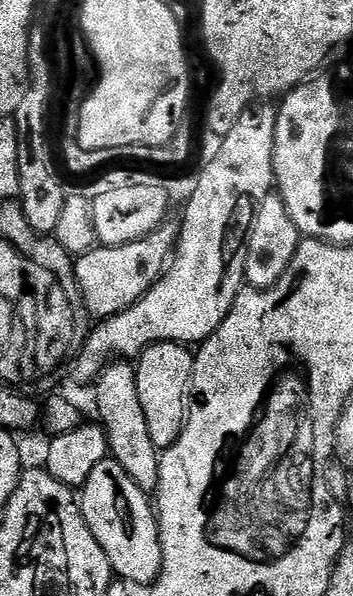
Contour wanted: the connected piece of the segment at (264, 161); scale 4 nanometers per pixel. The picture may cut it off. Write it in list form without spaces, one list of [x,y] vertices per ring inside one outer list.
[[[274,105],[263,110],[259,106],[245,108],[235,126],[226,136],[220,137],[217,153],[209,160],[209,165],[201,172],[189,201],[185,204],[185,217],[179,220],[179,235],[175,245],[175,255],[166,267],[160,280],[155,281],[147,294],[127,310],[100,321],[85,338],[85,345],[75,357],[77,376],[81,380],[96,381],[105,365],[117,358],[137,358],[152,344],[200,345],[227,318],[244,285],[246,252],[245,243],[248,230],[253,224],[253,211],[242,208],[250,200],[256,202],[262,196],[272,193],[275,186],[273,170],[274,134],[277,125],[277,111]]]

